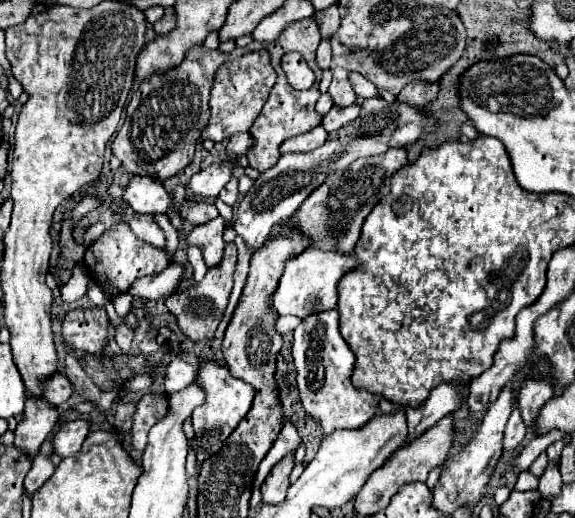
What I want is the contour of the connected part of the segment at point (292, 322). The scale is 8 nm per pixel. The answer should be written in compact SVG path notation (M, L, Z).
M280 316L275 323L274 329L283 336L284 334L293 332L295 326L297 326L299 322L301 322L301 320L299 320L299 318L295 318L295 316Z

